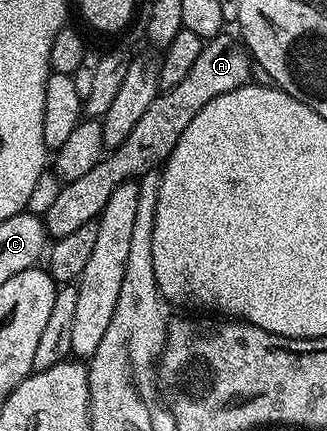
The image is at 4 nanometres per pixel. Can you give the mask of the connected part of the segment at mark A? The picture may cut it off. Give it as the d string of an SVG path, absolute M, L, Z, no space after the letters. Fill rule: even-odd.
M223 34L205 41L188 75L181 82L176 82L176 86L159 91L152 106L144 110L140 122L136 122L132 134L124 138L122 145L103 155L98 164L88 170L88 174L61 185L62 189L51 198L50 205L44 211L47 237L59 240L64 238L64 234L72 234L72 230L80 230L80 226L95 223L104 210L104 202L112 198L112 190L116 190L116 186L165 165L176 142L180 142L180 134L188 128L188 122L192 122L192 118L196 118L196 114L200 114L212 98L220 98L220 94L228 94L228 90L251 83L252 57L235 37L234 40L229 34Z

